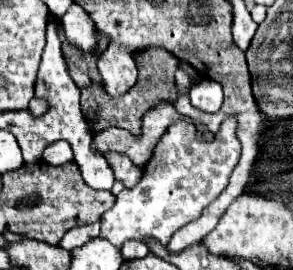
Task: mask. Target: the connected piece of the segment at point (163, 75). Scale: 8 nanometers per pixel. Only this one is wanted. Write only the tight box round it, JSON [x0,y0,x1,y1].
[64,46,178,134]

